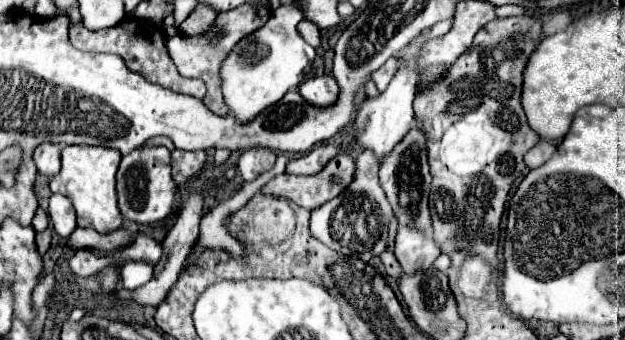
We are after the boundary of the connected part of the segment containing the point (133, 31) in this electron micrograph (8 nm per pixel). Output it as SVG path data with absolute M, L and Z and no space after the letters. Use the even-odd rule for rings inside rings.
M129 18L125 22L121 22L119 26L107 28L107 30L99 30L99 32L91 32L87 30L83 24L71 26L69 30L69 38L71 44L79 50L87 50L87 52L109 52L109 54L119 54L127 68L133 72L139 72L147 78L147 82L159 84L163 88L169 88L173 92L179 94L191 94L195 98L203 98L205 96L205 86L203 80L197 78L183 78L173 60L167 54L167 46L165 46L165 34L161 28L157 28L153 22L149 20L137 20L137 18Z

